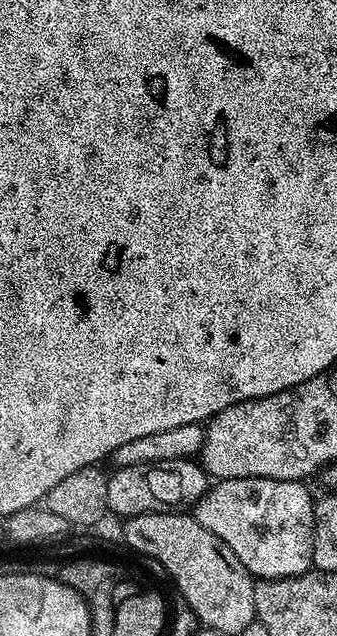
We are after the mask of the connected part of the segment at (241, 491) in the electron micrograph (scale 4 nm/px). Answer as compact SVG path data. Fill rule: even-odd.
M268 478L217 481L192 515L204 530L216 534L258 580L288 580L311 571L315 497L305 483Z

